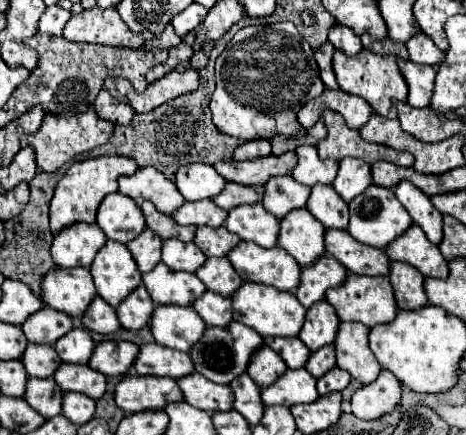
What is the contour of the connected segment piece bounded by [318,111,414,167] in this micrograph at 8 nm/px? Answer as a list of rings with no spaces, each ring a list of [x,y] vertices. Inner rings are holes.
[[[326,111],[322,115],[322,119],[328,129],[328,137],[318,143],[318,153],[322,159],[342,161],[344,157],[358,157],[358,159],[364,159],[368,165],[372,165],[376,161],[388,161],[398,167],[414,165],[414,157],[410,153],[362,141],[360,133],[350,129],[338,113]]]

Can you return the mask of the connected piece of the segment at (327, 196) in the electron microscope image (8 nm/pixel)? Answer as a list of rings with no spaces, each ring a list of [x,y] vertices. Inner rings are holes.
[[[314,185],[308,211],[326,229],[346,229],[348,227],[348,203],[334,191],[332,185]]]

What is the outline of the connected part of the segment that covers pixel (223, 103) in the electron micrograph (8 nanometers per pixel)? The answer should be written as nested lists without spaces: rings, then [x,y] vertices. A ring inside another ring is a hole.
[[[288,21],[240,29],[216,61],[216,91],[210,101],[214,125],[240,141],[270,141],[276,135],[296,137],[300,129],[296,113],[304,103],[316,99],[324,85],[340,89],[332,71],[332,55],[334,47],[324,43],[314,59],[312,47]]]

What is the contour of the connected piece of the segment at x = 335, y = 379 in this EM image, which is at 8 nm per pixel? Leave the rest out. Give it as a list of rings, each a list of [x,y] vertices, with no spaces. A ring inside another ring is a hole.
[[[336,367],[332,371],[328,371],[324,377],[318,379],[318,393],[320,395],[328,395],[334,391],[344,391],[350,383],[350,373],[344,373],[344,369]]]

